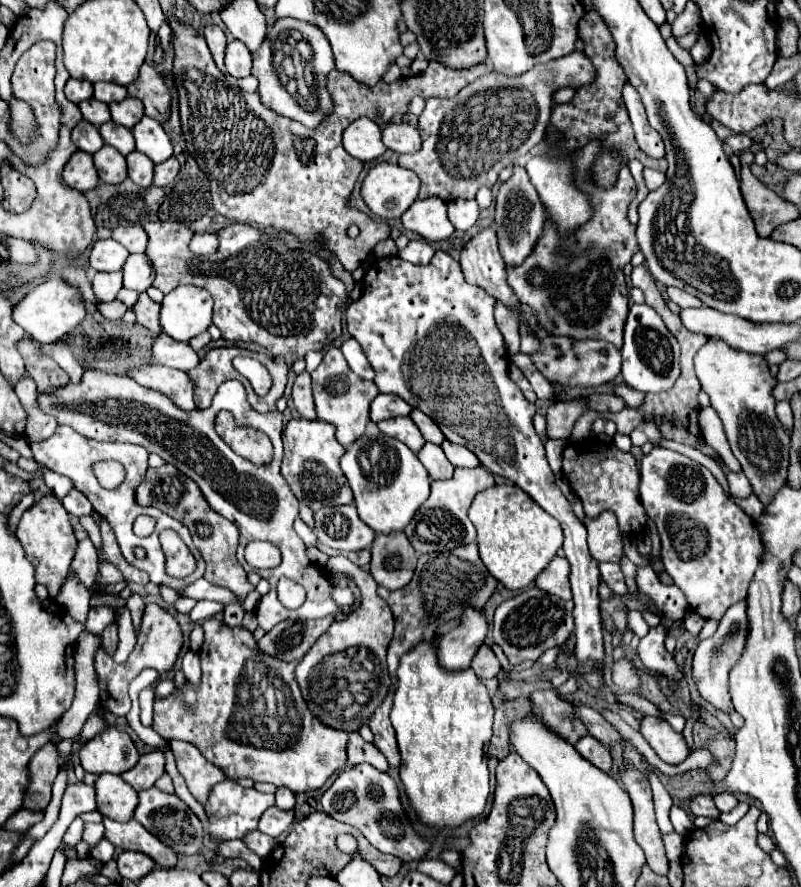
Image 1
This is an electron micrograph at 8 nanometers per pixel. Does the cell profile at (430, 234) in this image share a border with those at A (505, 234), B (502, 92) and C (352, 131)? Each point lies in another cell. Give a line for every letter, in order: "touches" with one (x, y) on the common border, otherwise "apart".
A: apart
B: touches (435, 197)
C: apart

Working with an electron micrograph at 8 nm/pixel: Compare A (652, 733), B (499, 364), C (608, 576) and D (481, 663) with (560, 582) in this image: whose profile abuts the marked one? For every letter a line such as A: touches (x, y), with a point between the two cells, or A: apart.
A: apart
B: touches (569, 577)
C: apart
D: apart

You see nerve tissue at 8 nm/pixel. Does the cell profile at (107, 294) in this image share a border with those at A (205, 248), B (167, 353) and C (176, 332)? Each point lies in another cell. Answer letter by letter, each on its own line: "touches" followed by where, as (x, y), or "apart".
A: apart
B: apart
C: apart

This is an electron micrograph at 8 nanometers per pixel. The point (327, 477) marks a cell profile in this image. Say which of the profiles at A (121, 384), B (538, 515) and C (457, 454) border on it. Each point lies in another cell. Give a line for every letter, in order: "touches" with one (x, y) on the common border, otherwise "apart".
A: touches (280, 469)
B: apart
C: apart

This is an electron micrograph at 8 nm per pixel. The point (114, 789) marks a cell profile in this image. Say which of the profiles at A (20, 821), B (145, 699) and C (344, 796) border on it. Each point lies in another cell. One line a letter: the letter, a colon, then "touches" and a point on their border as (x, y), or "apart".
A: apart
B: apart
C: apart

